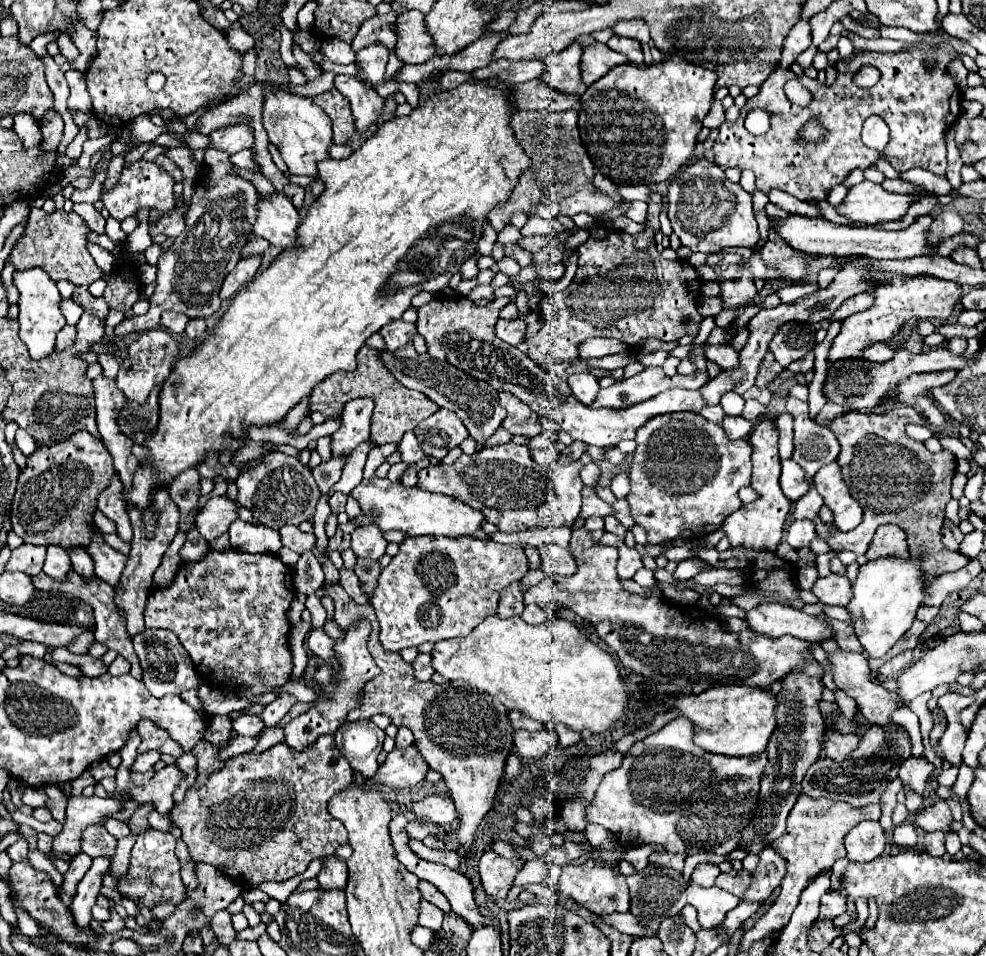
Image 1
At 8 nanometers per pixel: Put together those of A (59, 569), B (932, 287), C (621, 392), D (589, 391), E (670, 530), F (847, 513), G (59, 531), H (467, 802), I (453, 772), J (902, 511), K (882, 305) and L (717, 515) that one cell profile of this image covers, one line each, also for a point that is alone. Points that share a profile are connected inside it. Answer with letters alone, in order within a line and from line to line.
A
B K
C
D
E L
F
G
H I
J

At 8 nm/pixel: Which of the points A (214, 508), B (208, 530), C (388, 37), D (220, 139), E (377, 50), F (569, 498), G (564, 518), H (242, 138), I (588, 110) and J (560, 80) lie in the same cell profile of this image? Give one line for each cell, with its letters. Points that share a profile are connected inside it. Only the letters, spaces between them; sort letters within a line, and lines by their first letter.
A B
C
D H
E
F G
I
J

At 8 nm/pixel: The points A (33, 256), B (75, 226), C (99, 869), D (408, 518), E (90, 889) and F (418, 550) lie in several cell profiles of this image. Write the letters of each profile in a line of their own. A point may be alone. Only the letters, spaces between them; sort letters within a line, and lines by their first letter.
A B
C E
D
F

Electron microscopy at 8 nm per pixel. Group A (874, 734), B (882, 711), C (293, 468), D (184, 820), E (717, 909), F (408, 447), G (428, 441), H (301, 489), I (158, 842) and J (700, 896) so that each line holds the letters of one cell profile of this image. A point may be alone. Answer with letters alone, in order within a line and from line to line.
A
B
C H
D
E J
F
G
I

